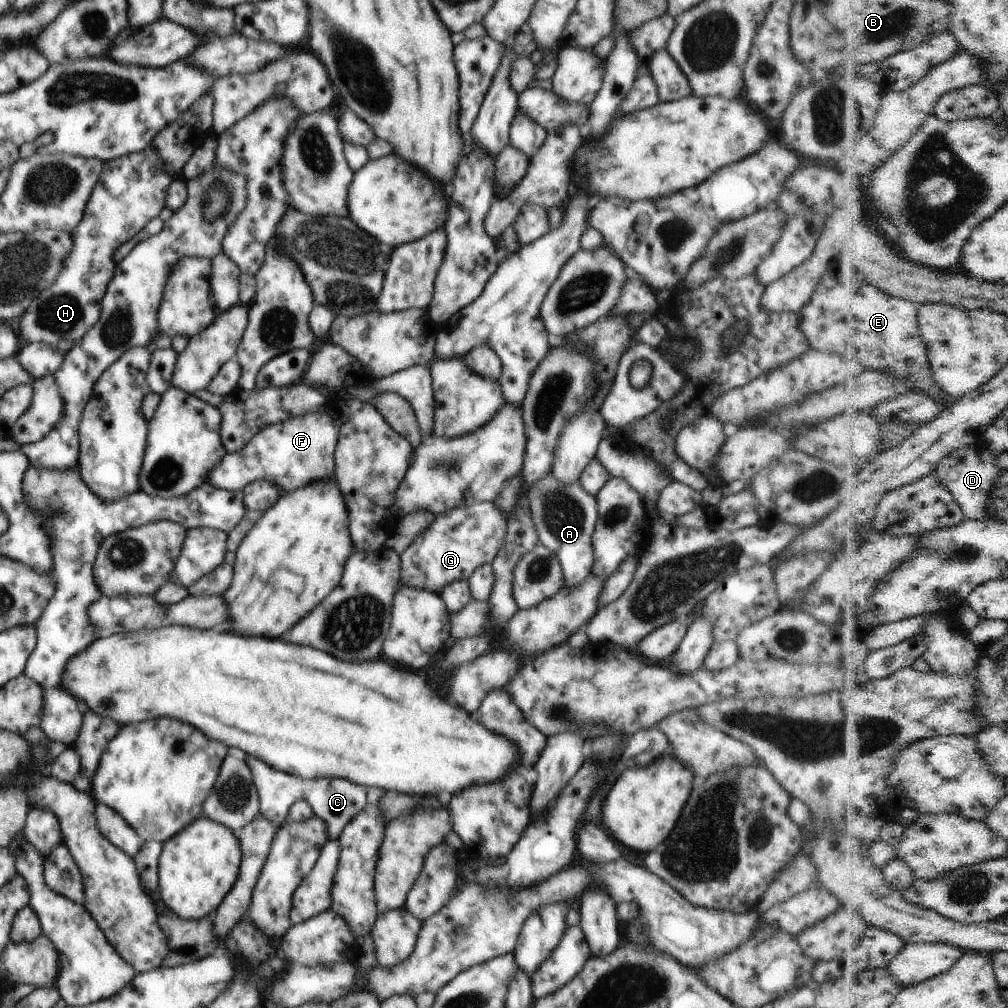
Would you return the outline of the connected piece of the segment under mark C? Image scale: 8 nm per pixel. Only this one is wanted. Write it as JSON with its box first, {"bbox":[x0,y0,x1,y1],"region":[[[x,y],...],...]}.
{"bbox":[246,755,368,841],"region":[[[248,755],[246,757],[247,765],[250,767],[255,787],[257,788],[257,795],[259,796],[259,814],[268,820],[276,824],[282,824],[287,820],[289,808],[295,802],[306,801],[313,810],[313,814],[321,818],[326,825],[327,838],[330,841],[339,840],[339,836],[342,834],[344,827],[368,804],[368,794],[364,786],[360,784],[354,784],[354,782],[348,782],[348,780],[328,780],[328,778],[317,779],[303,779],[287,772],[279,771],[275,769],[271,764],[264,762],[262,759],[255,756]]]}

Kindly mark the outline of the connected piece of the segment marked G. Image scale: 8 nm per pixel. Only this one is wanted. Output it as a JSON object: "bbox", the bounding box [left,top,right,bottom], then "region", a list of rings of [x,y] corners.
{"bbox":[401,502,507,594],"region":[[[494,502],[444,512],[402,552],[401,582],[407,587],[440,594],[454,581],[468,582],[476,568],[491,563],[504,546],[506,537],[507,520]]]}

